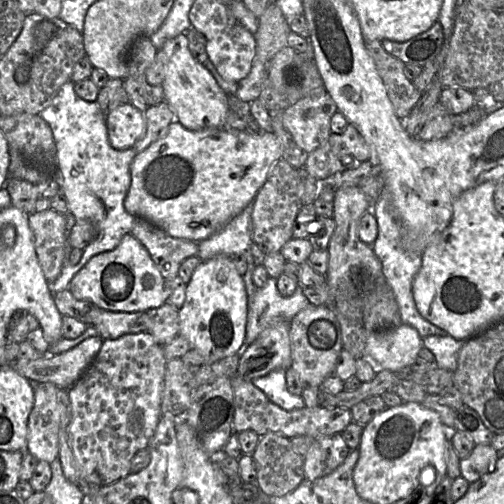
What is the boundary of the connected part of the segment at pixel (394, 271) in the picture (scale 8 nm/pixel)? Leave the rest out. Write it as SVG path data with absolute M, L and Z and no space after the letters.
M385 185L379 198L375 204L372 205L372 212L378 222L378 236L373 243L373 249L382 263L383 272L398 303L402 323L414 327L423 339L431 335L447 335L446 331L426 320L416 307L412 284L416 274L421 268L422 257L420 254L409 252L404 248L405 230L399 218L399 213L392 203L390 191Z

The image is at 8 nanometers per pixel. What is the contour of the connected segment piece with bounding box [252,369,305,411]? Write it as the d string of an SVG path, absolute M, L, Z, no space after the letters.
M284 369L272 370L265 376L255 378L252 383L262 390L271 402L284 410L291 411L305 407L302 395L294 395L288 391Z

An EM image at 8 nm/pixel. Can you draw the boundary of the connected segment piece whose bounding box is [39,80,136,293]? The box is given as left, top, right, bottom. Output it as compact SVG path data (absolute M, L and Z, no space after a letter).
M66 82L52 102L43 109L39 115L50 126L57 148L58 170L62 174L62 192L64 193L69 212L65 215L67 219L67 232L78 220L89 219L98 227L98 236L83 248L80 261L72 266L64 265L60 275L52 282L48 282L50 291L57 293L68 289L69 283L77 272L95 255L115 249L121 242L122 237L131 233L135 216L129 214L124 208L124 199L131 184L130 165L136 155L134 147L126 150L114 149L108 140L108 131L104 115L99 105L81 99L74 91L74 82Z

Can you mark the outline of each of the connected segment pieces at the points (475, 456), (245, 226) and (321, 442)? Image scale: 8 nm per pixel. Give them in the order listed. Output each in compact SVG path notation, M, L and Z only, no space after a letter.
M477 444L467 458L461 459L461 476L471 484L493 472L498 459L498 451L491 444Z
M253 202L232 218L222 229L209 238L198 242L197 257L202 261L215 255L225 254L232 257L241 254L247 262L247 271L243 275L247 298L252 298L257 287L253 281L255 262L251 253Z
M341 433L315 440L304 456L304 479L314 481L340 466L350 453Z

